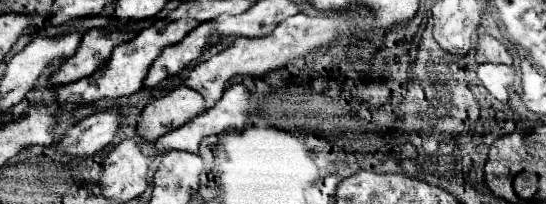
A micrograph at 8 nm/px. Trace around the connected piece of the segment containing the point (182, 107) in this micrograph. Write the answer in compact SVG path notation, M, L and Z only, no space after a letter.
M180 86L170 94L166 94L164 98L150 102L142 110L142 116L138 122L138 134L154 142L160 136L168 134L170 130L184 126L188 120L204 112L206 112L204 98L196 90L188 86Z

